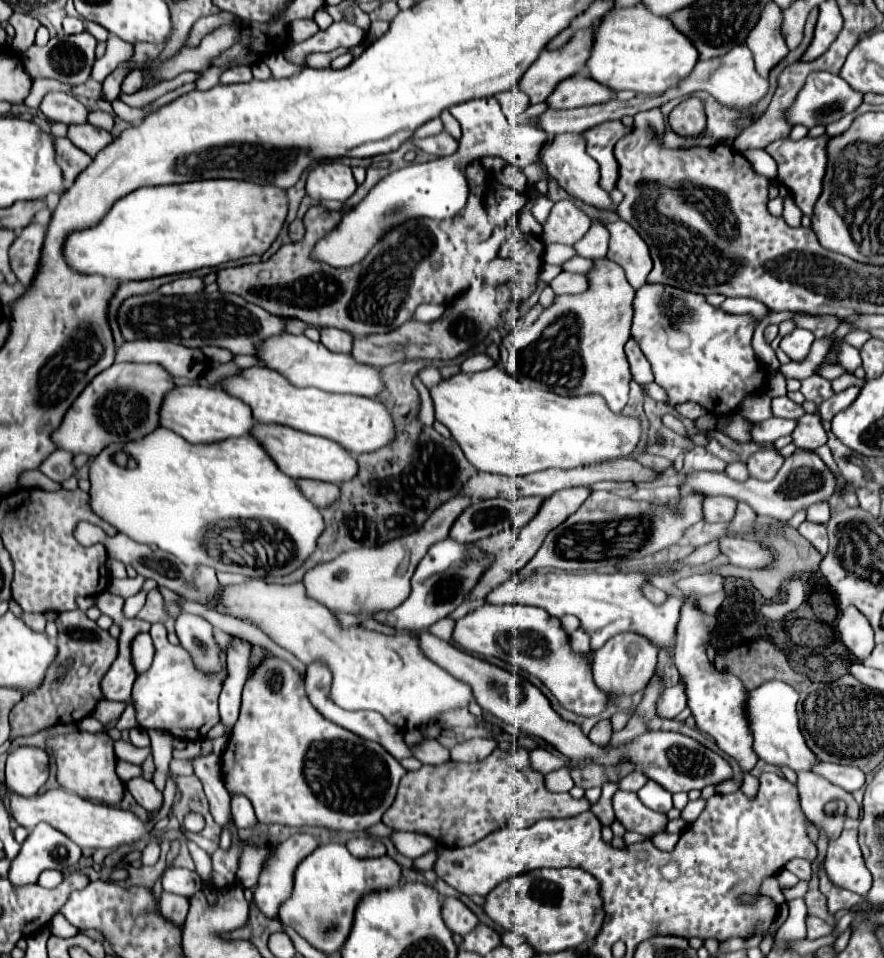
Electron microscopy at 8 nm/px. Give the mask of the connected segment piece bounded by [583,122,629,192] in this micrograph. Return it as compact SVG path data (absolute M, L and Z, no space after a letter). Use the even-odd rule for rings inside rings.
M603 122L583 132L587 154L601 166L601 188L611 192L615 190L615 180L619 178L619 164L615 162L613 146L621 136L629 132L621 122Z

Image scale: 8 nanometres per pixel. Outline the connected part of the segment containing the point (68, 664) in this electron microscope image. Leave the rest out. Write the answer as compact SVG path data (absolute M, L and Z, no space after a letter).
M81 610L61 612L57 618L57 656L49 666L43 686L25 694L9 712L13 738L31 736L53 724L73 724L89 716L101 700L101 678L117 658L117 640L101 630Z

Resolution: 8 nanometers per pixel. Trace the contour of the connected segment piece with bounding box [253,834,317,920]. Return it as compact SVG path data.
M295 834L279 844L273 858L265 864L259 886L253 892L253 902L265 918L279 920L279 906L291 896L295 866L299 866L299 862L315 848L317 840L309 834Z

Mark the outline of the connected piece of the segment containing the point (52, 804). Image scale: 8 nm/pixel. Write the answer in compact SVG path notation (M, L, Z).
M169 774L165 789L163 791L164 805L163 808L150 821L141 822L135 814L125 812L115 806L105 806L105 804L95 804L91 800L79 798L77 794L71 794L63 788L53 788L43 794L35 794L31 798L23 798L21 794L11 794L9 796L9 810L15 822L27 830L35 828L39 822L47 822L49 826L55 826L55 830L63 832L69 840L73 840L81 848L119 848L125 844L131 844L139 838L147 838L149 830L156 823L169 815L176 794L175 784L172 776Z

